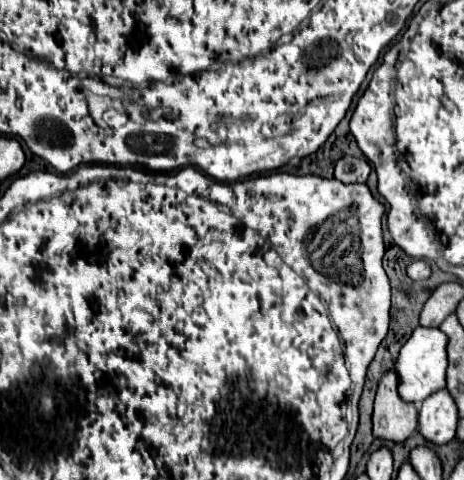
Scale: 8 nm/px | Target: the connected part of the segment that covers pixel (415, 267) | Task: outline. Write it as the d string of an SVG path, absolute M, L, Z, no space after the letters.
M415 260L407 266L407 274L411 280L427 280L431 276L431 266L425 260Z

